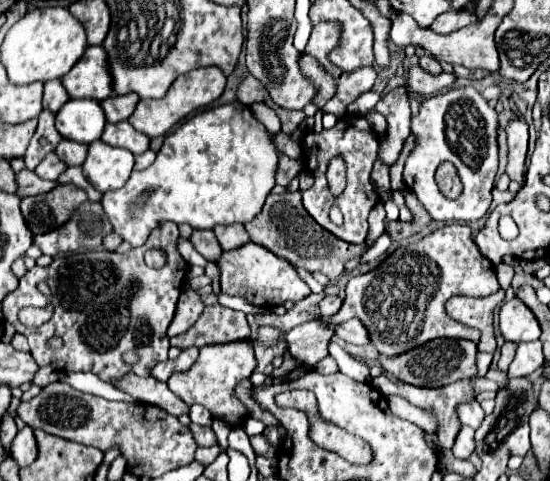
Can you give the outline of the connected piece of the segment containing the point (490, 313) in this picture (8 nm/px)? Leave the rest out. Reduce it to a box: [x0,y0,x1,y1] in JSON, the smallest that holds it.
[446,289,505,353]

